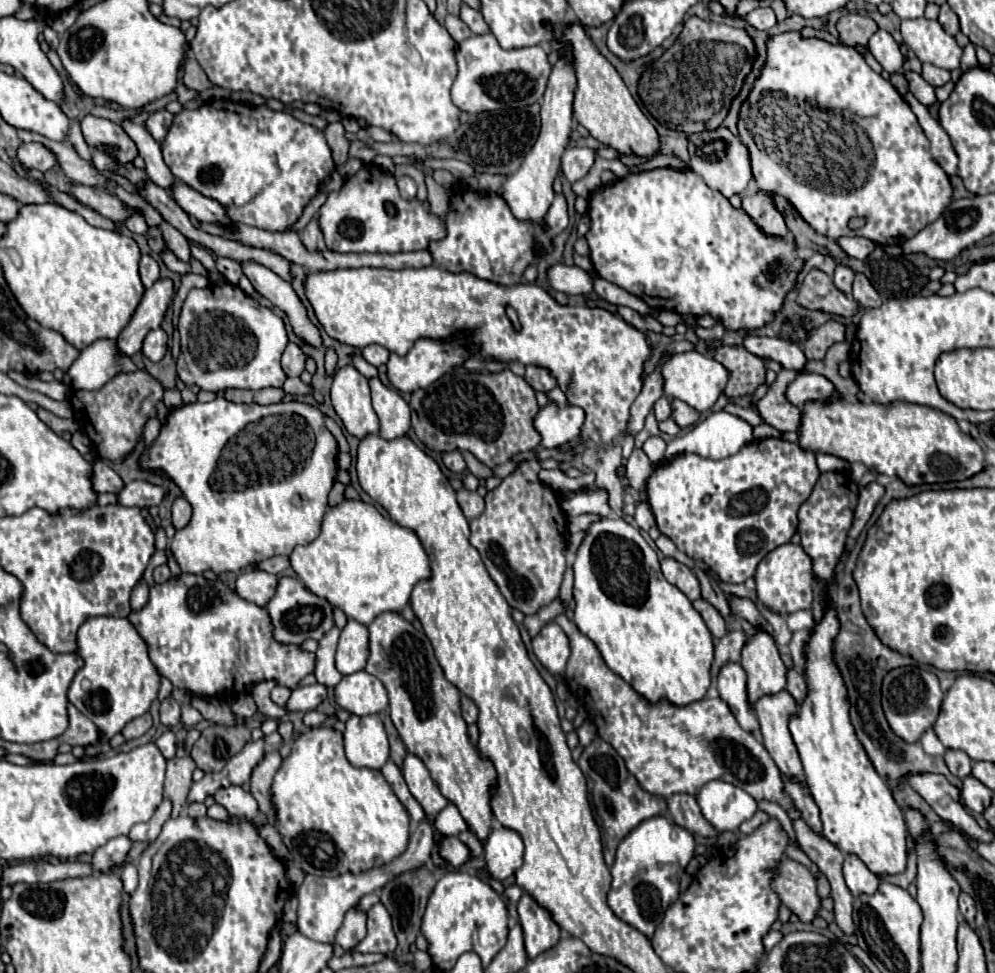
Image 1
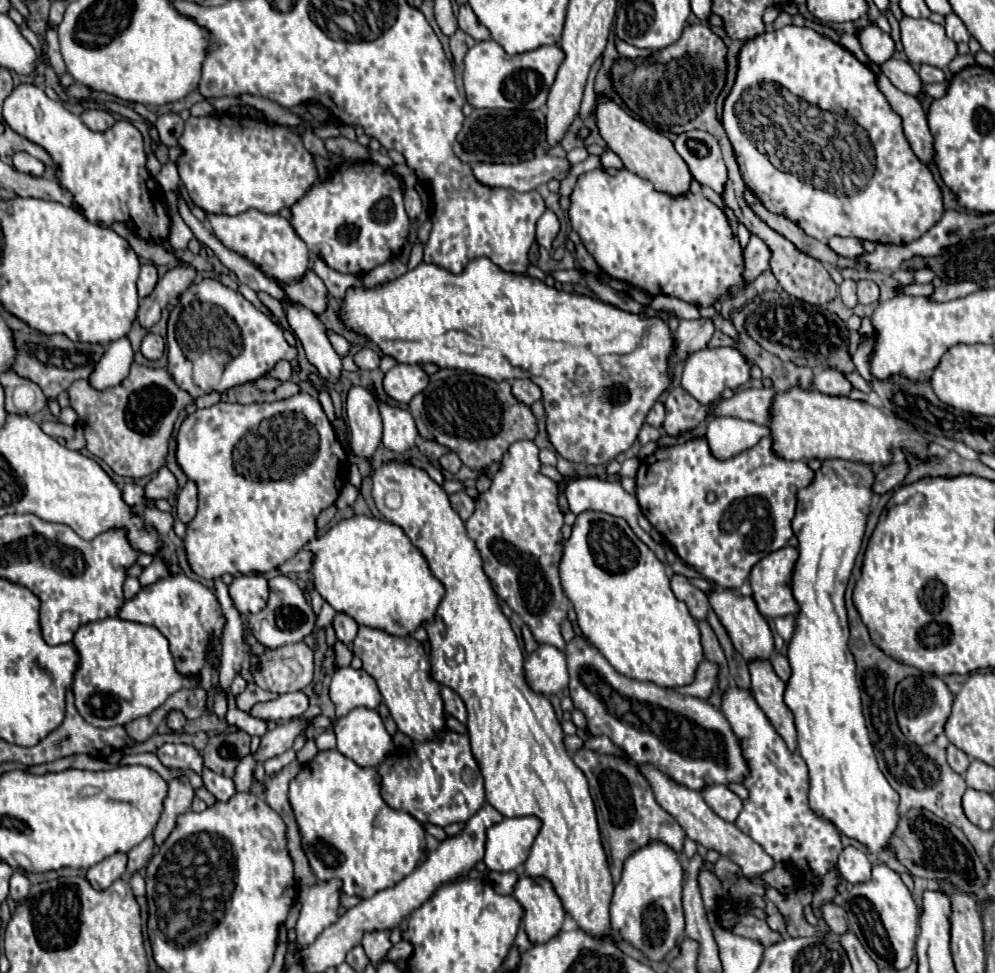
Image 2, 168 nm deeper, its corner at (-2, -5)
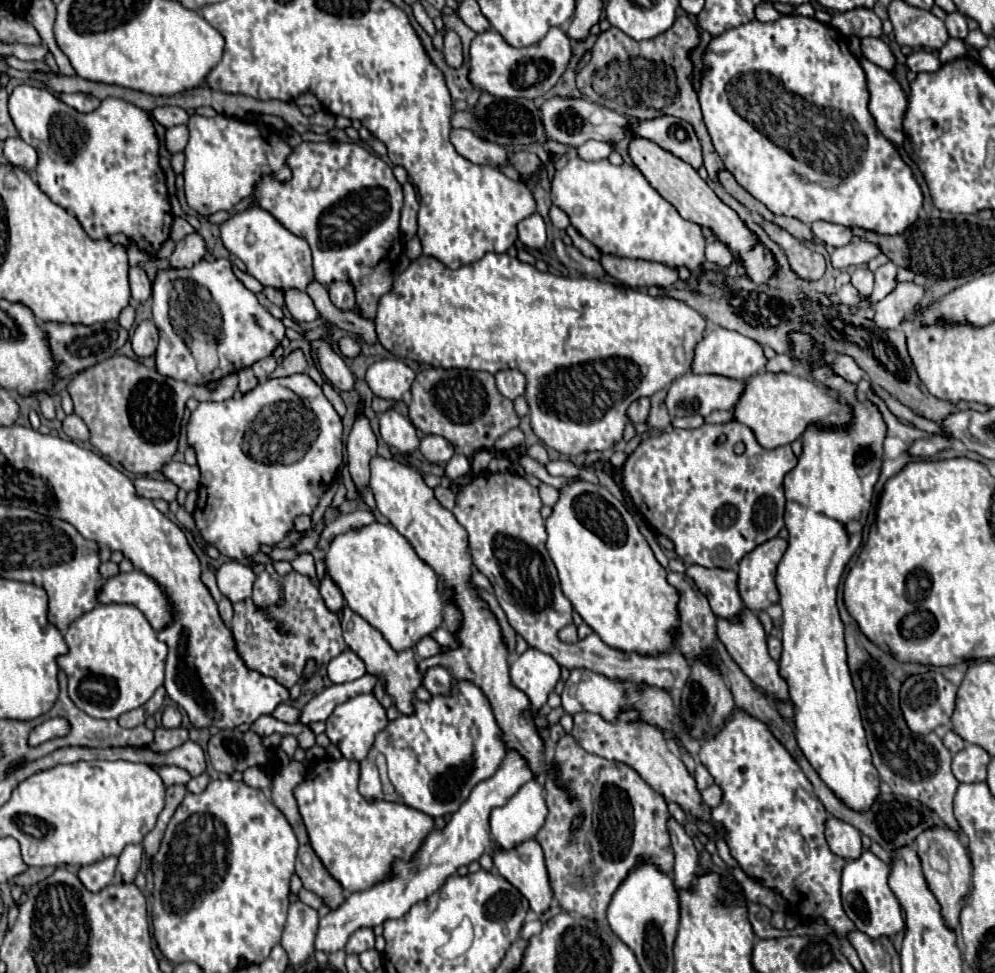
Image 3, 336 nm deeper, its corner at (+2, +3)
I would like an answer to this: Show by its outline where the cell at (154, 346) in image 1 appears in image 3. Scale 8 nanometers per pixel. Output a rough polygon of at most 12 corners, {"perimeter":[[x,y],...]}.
{"perimeter":[[152,320],[136,326],[130,338],[138,358],[154,356],[158,330]]}

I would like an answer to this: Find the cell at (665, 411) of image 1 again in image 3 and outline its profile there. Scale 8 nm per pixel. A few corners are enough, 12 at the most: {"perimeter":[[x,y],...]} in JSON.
{"perimeter":[[638,398],[626,410],[634,426],[648,418],[650,400]]}

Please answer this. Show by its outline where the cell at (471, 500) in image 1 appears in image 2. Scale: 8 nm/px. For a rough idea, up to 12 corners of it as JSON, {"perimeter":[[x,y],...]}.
{"perimeter":[[466,492],[450,494],[450,504],[462,520],[474,514],[474,500]]}

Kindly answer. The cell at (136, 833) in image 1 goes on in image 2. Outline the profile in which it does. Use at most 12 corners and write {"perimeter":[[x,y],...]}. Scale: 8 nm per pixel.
{"perimeter":[[148,836],[128,852],[128,872],[144,868],[154,854]]}

